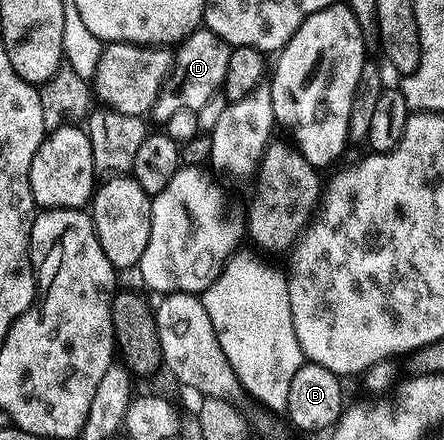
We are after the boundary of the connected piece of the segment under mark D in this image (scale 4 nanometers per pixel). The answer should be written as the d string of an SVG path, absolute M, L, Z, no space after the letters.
M205 29L196 30L183 39L173 52L170 73L166 76L154 101L152 119L155 119L158 125L165 125L168 117L172 117L172 113L178 112L179 109L201 112L202 106L213 97L214 91L216 95L221 88L224 73L228 73L228 57L231 50L229 43L216 33Z

